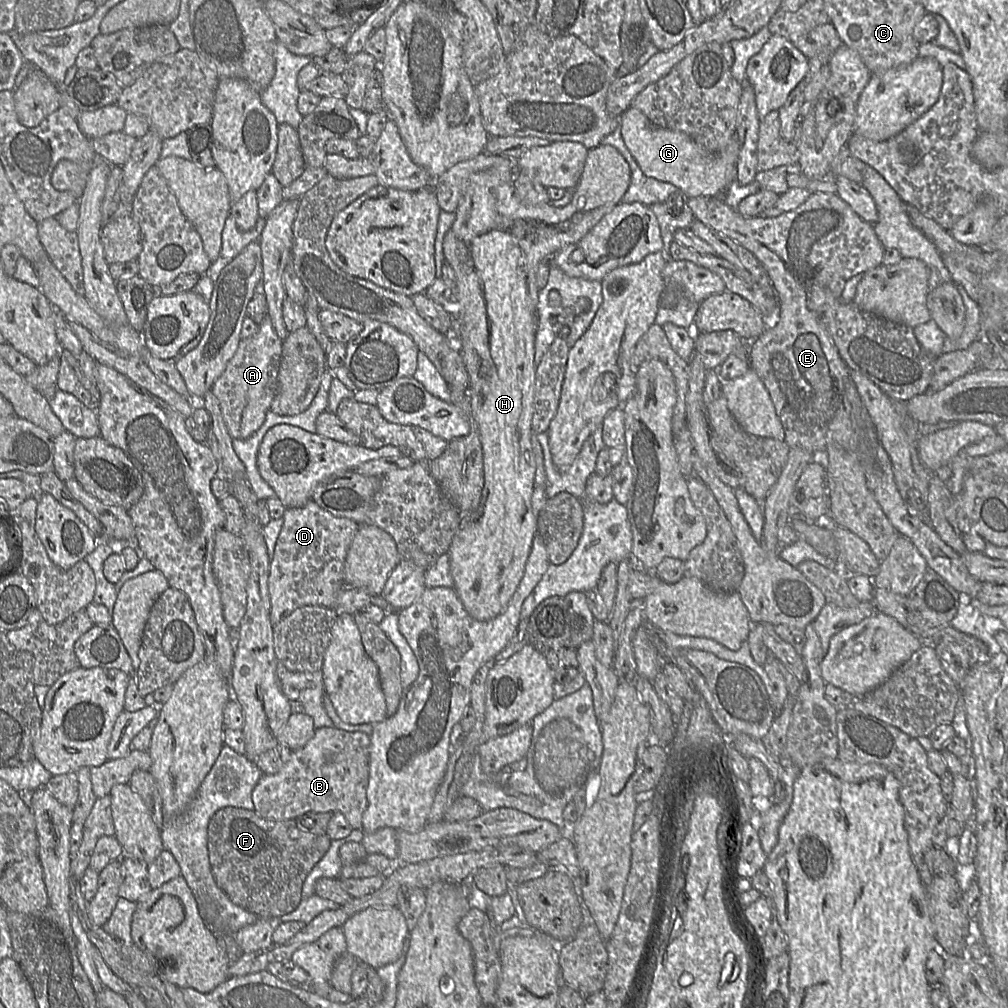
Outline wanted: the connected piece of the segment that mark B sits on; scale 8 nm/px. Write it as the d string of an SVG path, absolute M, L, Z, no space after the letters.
M336 727L316 728L314 736L305 746L292 751L277 773L261 776L252 791L253 811L260 817L271 820L295 820L309 812L340 811L353 829L360 829L362 816L368 804L370 744L370 736L363 732L346 731Z

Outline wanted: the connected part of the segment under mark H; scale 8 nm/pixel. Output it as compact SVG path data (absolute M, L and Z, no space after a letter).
M600 144L589 149L581 178L574 189L571 202L565 207L554 207L552 204L527 205L520 201L513 186L515 171L489 169L470 177L465 192L456 209L455 220L443 239L443 253L447 262L455 272L456 286L454 300L456 300L456 315L458 320L458 337L461 339L461 354L470 377L468 389L469 402L477 425L478 436L483 450L484 487L481 503L475 511L460 511L459 527L453 541L449 546L451 558L451 574L455 587L463 606L469 615L478 621L489 621L500 615L508 606L511 598L517 590L525 572L525 566L531 552L533 539L538 533L538 514L532 508L532 495L536 486L536 457L532 443L534 435L532 430L532 417L534 412L535 393L535 337L536 337L536 307L538 303L538 292L536 272L539 264L547 261L551 256L568 245L581 240L608 212L621 202L627 191L631 173L630 167L618 150L610 145Z

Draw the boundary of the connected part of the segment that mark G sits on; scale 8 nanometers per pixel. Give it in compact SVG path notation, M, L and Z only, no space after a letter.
M629 108L618 120L623 141L644 175L673 184L688 199L699 196L721 196L737 179L739 143L735 136L724 150L717 154L709 154L687 134L653 126L636 108Z

